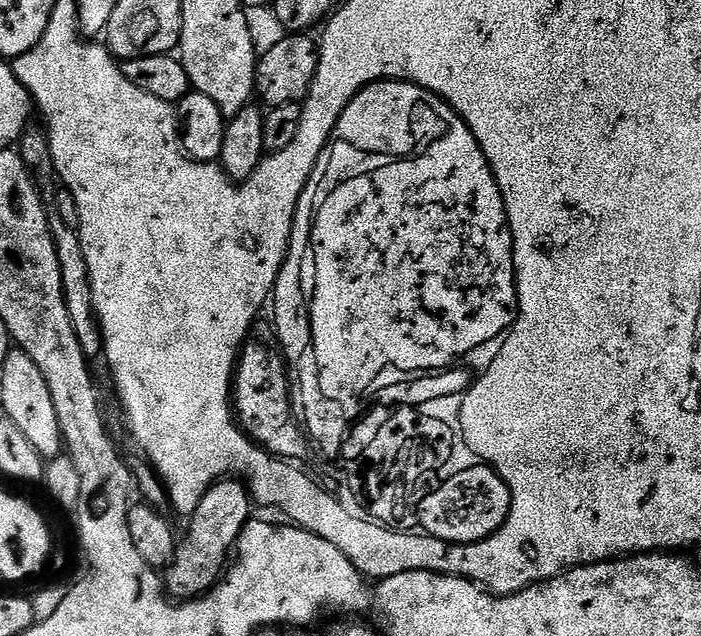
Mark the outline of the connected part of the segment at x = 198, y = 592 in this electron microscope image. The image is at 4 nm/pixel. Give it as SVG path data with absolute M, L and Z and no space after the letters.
M225 478L206 490L202 502L198 502L198 510L187 517L188 529L179 537L176 557L162 572L167 595L173 601L194 600L216 587L226 571L236 539L248 521L253 519L252 508L254 509L254 501L243 479Z

